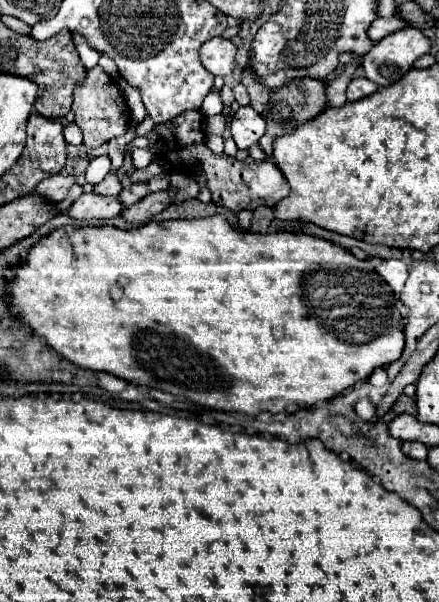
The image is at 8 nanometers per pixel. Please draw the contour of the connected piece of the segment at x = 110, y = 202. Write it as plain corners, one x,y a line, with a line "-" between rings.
81,194
71,208
67,210
67,216
77,218
77,220
103,220
103,218
115,218
121,212
121,204
117,198
105,198
105,196
97,196
97,194

